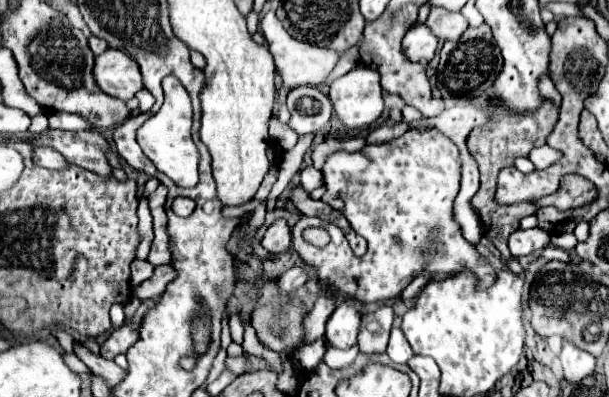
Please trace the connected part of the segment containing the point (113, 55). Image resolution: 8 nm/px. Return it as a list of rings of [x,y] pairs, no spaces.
[[[106,49],[106,53],[96,57],[94,67],[98,87],[112,97],[128,101],[144,87],[138,63],[118,49]]]

